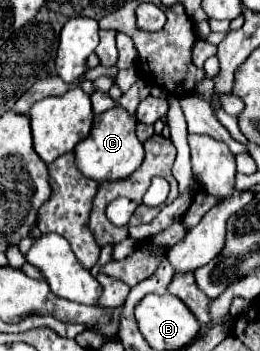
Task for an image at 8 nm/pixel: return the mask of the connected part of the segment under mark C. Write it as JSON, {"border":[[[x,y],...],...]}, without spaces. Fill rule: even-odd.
{"border":[[[113,107],[97,117],[87,139],[75,147],[75,163],[79,171],[95,181],[117,181],[129,177],[143,161],[143,143],[135,135],[137,117],[123,107]]]}

